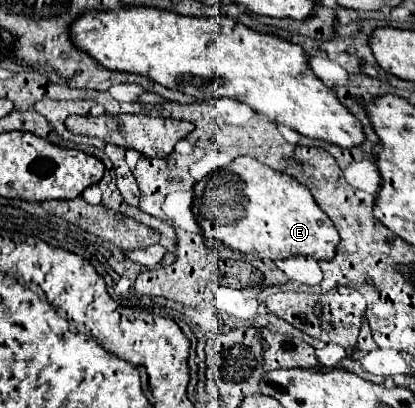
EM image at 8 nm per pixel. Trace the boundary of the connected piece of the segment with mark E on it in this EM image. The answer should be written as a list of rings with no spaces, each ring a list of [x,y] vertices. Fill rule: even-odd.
[[[239,156],[229,166],[217,168],[201,182],[197,182],[195,198],[193,198],[193,214],[209,246],[213,248],[229,246],[241,252],[243,256],[251,256],[251,258],[281,260],[291,256],[313,256],[315,260],[331,260],[339,244],[337,228],[333,226],[329,216],[317,206],[309,188],[297,182],[295,178],[291,178],[289,174],[277,172],[251,156]]]

